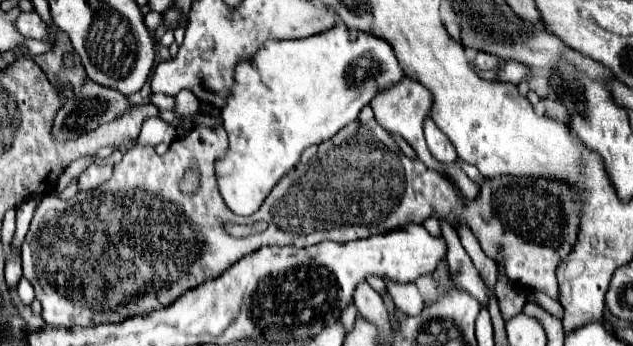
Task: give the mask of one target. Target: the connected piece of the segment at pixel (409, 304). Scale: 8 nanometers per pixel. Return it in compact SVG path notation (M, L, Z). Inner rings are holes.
M381 277L393 299L395 306L408 316L418 315L424 306L423 298L414 283L398 283L388 277Z

